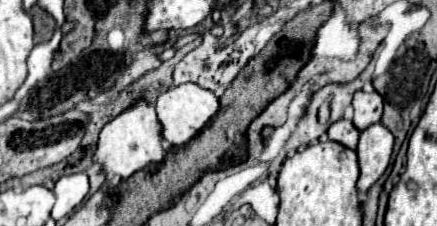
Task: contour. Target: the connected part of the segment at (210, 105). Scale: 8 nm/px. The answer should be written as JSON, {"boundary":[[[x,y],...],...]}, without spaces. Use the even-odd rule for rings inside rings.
{"boundary":[[[181,84],[175,88],[169,88],[157,96],[155,102],[157,108],[157,118],[161,126],[161,138],[173,146],[183,146],[187,144],[205,124],[207,120],[219,110],[217,96],[197,84]]]}

